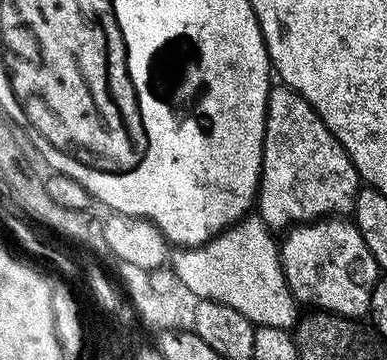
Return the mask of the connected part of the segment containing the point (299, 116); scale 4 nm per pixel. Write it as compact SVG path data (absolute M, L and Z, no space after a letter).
M273 85L268 92L268 111L264 121L264 159L260 165L260 185L254 199L258 216L268 225L269 230L284 232L293 224L311 224L329 216L351 215L356 208L356 193L360 189L360 174L354 168L346 148L342 148L340 141L328 131L314 108L302 95L289 90L287 86Z

